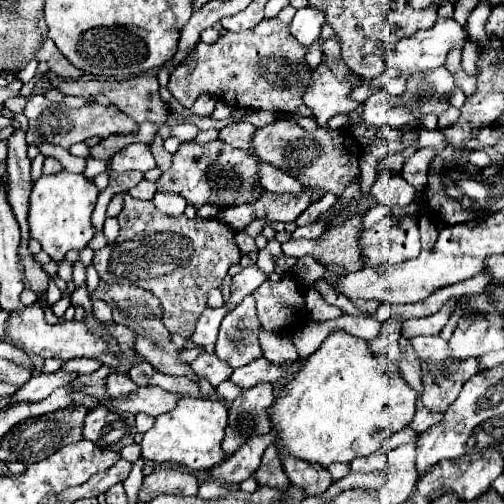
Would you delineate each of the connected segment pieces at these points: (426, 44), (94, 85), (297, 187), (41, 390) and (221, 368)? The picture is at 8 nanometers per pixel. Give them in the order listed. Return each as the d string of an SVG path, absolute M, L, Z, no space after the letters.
M438 18L428 30L412 34L398 42L386 66L394 66L400 74L432 70L444 64L452 48L462 48L468 40L468 30L454 18Z
M152 74L128 78L128 80L122 80L122 82L116 82L116 80L64 80L56 86L56 90L60 90L62 94L82 96L82 98L90 98L90 96L96 96L96 94L106 94L110 98L110 102L114 106L118 106L122 112L126 112L136 124L152 122L156 126L162 126L168 120L168 108L160 98L158 78L152 76Z
M262 162L262 186L268 190L268 192L274 192L274 194L294 194L294 196L300 196L304 192L304 186L284 174L282 170L276 170L274 166L268 166Z
M58 370L54 374L38 374L32 376L22 388L18 388L18 392L10 398L10 406L18 404L18 402L40 402L44 398L48 398L56 388L68 386L70 380L74 380L78 374L68 374L64 370Z
M202 352L202 354L190 364L190 368L192 368L192 372L196 372L198 376L206 378L212 386L218 386L220 382L228 380L230 374L232 374L232 368L230 368L226 362L218 360L216 354L206 354L206 352Z

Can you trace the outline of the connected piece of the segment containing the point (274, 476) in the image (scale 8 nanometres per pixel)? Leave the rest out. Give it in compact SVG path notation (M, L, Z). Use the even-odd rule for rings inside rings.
M270 444L266 448L266 452L262 456L262 464L254 472L254 478L256 478L258 486L270 486L270 488L276 488L276 490L286 490L290 486L284 470L282 470L282 462L278 458L274 444Z

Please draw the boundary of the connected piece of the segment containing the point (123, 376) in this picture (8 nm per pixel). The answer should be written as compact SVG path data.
M114 370L112 374L108 374L104 388L106 388L106 394L110 398L126 396L126 394L132 394L134 390L138 390L138 386L128 378L128 374L120 372L120 370Z

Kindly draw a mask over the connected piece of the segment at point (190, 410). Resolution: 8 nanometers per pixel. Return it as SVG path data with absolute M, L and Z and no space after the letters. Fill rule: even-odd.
M180 398L176 408L156 418L150 432L142 440L142 458L152 462L176 462L192 470L206 470L220 464L226 456L222 454L222 438L228 422L228 410L222 402L208 398Z

